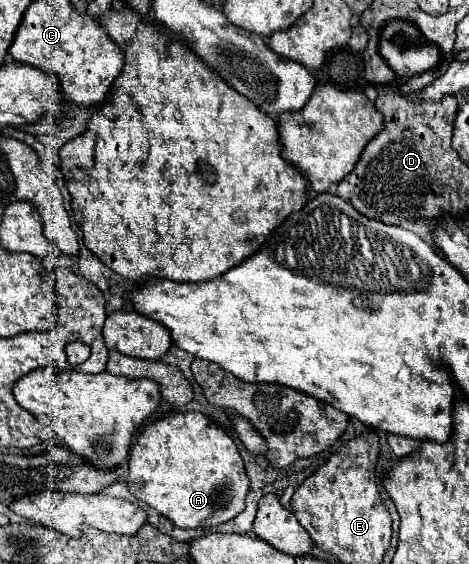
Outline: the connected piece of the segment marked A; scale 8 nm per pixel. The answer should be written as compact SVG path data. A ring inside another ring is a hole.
M167 412L147 422L129 452L129 490L179 528L217 526L245 508L249 478L233 438L205 414Z

